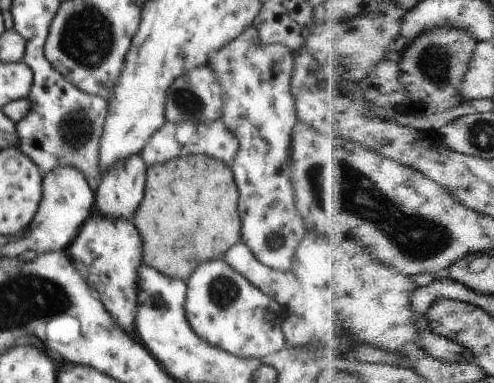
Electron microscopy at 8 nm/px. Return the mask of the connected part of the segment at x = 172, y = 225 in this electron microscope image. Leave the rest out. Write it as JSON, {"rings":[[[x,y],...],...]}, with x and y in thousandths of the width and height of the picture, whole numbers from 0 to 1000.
{"rings":[[[405,402],[401,433],[383,407],[304,433],[291,522],[271,564],[291,632],[291,684],[336,721],[377,731],[405,684],[441,674],[482,632],[488,572],[478,533],[482,496],[470,444],[445,418]]]}

